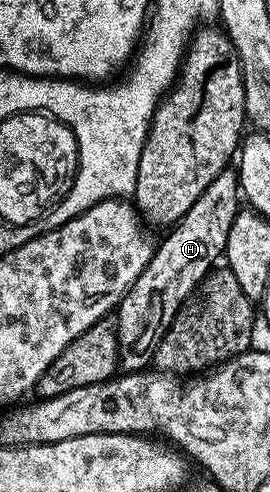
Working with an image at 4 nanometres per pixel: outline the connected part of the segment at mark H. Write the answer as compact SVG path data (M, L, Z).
M233 167L224 169L222 173L215 175L215 179L211 179L211 187L207 187L207 191L203 191L203 195L199 195L199 199L191 203L191 211L187 211L187 215L183 215L166 232L169 234L162 241L160 238L151 263L147 263L143 275L135 279L128 295L115 310L122 370L139 373L153 365L153 356L163 335L178 313L186 308L190 298L198 292L201 282L222 260L231 223L235 223L242 205L243 194L237 179L237 170Z

